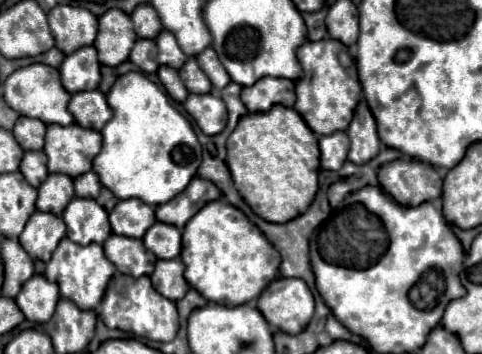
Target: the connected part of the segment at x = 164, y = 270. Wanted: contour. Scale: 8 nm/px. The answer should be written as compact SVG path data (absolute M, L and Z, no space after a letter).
M159 259L155 271L151 273L153 287L167 299L179 301L189 289L189 283L183 277L183 261L181 259Z

